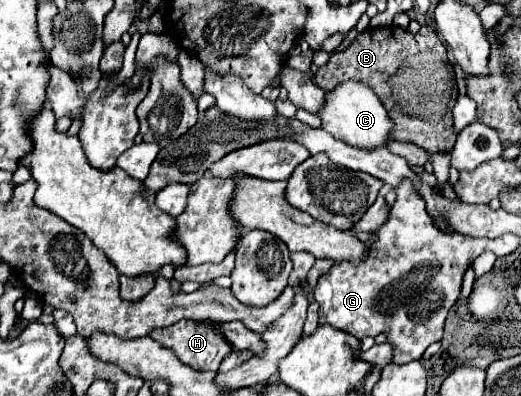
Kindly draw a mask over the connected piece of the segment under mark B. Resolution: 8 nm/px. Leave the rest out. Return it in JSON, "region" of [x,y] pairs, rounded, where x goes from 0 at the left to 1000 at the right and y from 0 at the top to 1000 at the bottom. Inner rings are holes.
{"region":[[[758,61],[739,71],[704,71],[701,81],[685,86],[685,96],[655,131],[643,131],[624,167],[616,167],[601,197],[601,207],[620,222],[624,232],[643,227],[643,217],[655,217],[666,202],[697,207],[708,217],[724,247],[735,258],[739,278],[758,308],[758,323],[770,328],[770,359],[789,359],[820,379],[823,389],[835,384],[862,384],[873,364],[877,338],[869,333],[869,293],[866,278],[877,253],[877,217],[869,172],[858,152],[858,126],[850,121],[846,101],[831,81],[831,71],[812,66],[800,86],[789,86],[785,76],[774,76]]]}

